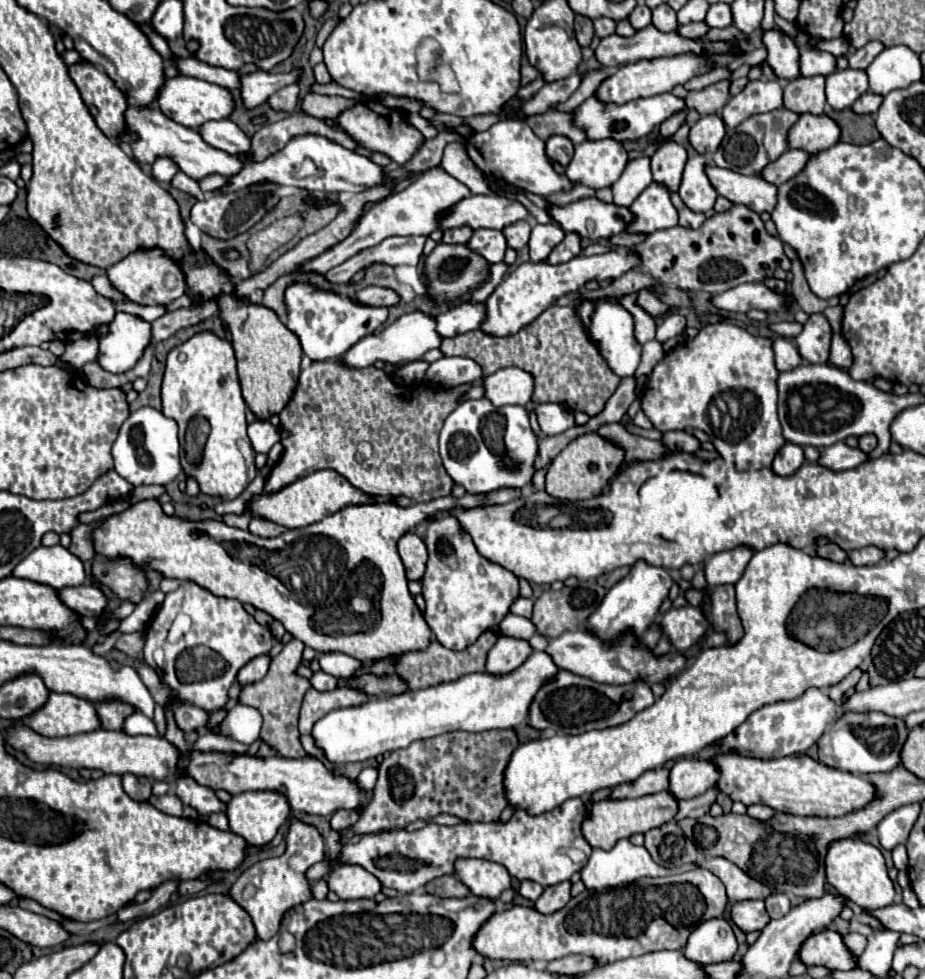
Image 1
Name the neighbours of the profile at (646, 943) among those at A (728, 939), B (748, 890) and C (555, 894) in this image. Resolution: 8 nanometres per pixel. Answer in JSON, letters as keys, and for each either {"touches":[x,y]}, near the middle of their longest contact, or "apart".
{"A":{"touches":[697,926]},"B":{"touches":[719,880]},"C":{"touches":[552,912]}}

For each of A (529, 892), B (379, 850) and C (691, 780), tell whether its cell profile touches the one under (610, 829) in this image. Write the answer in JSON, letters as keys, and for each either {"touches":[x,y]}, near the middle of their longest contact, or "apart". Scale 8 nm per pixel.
{"A":"apart","B":{"touches":[581,829]},"C":{"touches":[672,795]}}

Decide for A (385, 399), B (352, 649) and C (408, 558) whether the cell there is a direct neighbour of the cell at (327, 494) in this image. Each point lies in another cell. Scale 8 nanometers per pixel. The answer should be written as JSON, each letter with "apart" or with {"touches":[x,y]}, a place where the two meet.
{"A":{"touches":[320,470]},"B":{"touches":[331,514]},"C":"apart"}

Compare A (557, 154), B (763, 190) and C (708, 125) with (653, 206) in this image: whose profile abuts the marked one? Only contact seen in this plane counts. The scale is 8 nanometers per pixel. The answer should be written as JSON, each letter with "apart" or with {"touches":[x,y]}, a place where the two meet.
{"A":"apart","B":"apart","C":"apart"}

